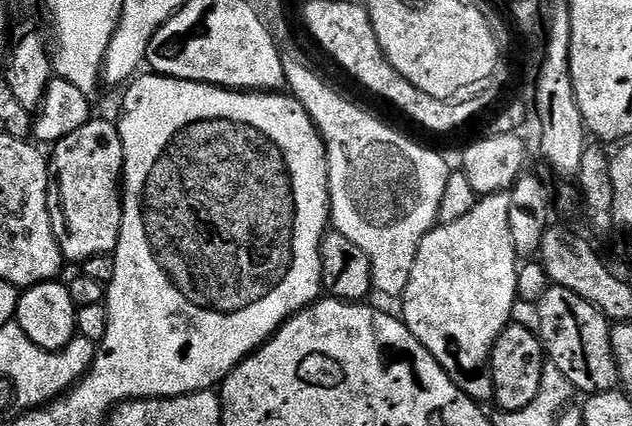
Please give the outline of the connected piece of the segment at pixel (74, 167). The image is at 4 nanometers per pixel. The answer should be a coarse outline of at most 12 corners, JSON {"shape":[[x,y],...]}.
{"shape":[[90,118],[52,144],[62,256],[113,255],[123,221],[120,126]]}

